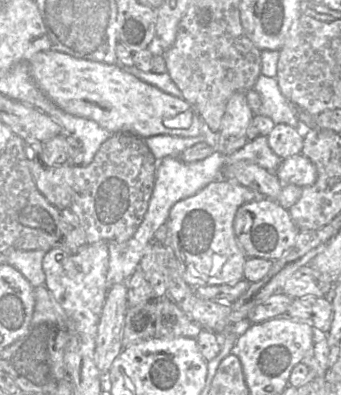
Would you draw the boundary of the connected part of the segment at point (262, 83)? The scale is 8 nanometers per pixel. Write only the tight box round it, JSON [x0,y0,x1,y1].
[253,74,309,138]

